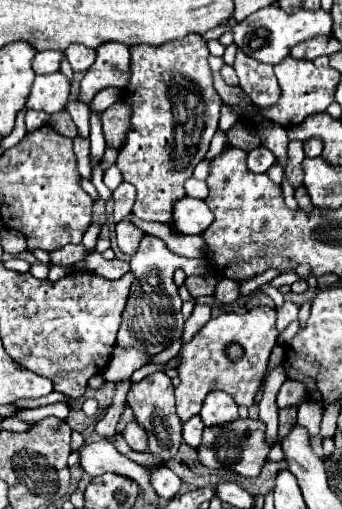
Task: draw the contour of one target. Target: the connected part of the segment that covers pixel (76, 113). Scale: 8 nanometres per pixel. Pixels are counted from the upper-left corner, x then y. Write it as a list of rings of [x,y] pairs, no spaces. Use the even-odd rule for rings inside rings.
[[[72,101],[70,103],[70,115],[78,127],[78,135],[88,139],[90,137],[90,111],[86,105],[82,105],[80,101]]]

